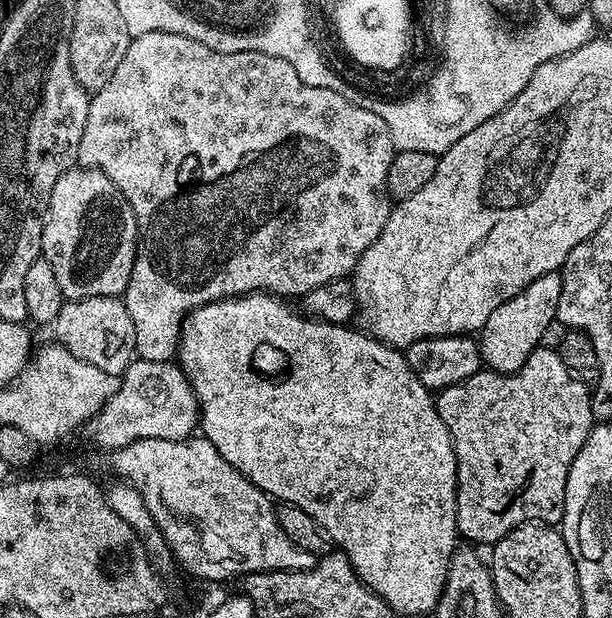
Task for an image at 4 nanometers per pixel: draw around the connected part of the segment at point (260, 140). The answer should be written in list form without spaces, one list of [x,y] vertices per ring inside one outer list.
[[[148,32],[132,37],[127,54],[123,54],[107,86],[92,93],[87,126],[83,126],[83,138],[79,141],[77,164],[82,168],[97,168],[107,174],[107,178],[111,178],[111,182],[115,182],[117,189],[127,198],[135,214],[137,253],[123,299],[135,326],[136,355],[151,362],[173,360],[181,338],[181,323],[186,316],[216,300],[232,300],[234,296],[246,296],[248,292],[268,292],[278,298],[300,298],[315,290],[315,286],[346,279],[363,250],[379,238],[389,217],[391,197],[387,170],[391,170],[394,155],[387,123],[379,118],[379,114],[353,104],[343,98],[343,94],[335,94],[335,90],[307,86],[303,78],[299,78],[295,66],[291,66],[291,62],[283,62],[283,58],[262,52],[227,54],[211,50],[211,46],[195,42],[195,38],[170,32]]]

